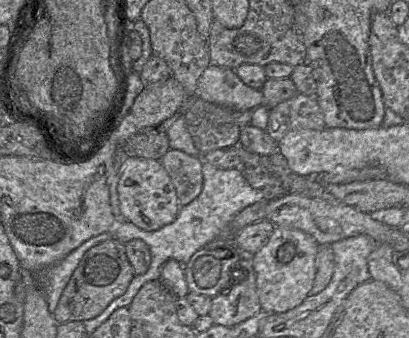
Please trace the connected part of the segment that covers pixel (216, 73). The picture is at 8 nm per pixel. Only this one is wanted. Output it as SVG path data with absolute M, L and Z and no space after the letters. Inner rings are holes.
M213 64L202 73L194 95L234 111L252 111L262 106L264 99L262 92L247 86L234 69Z

